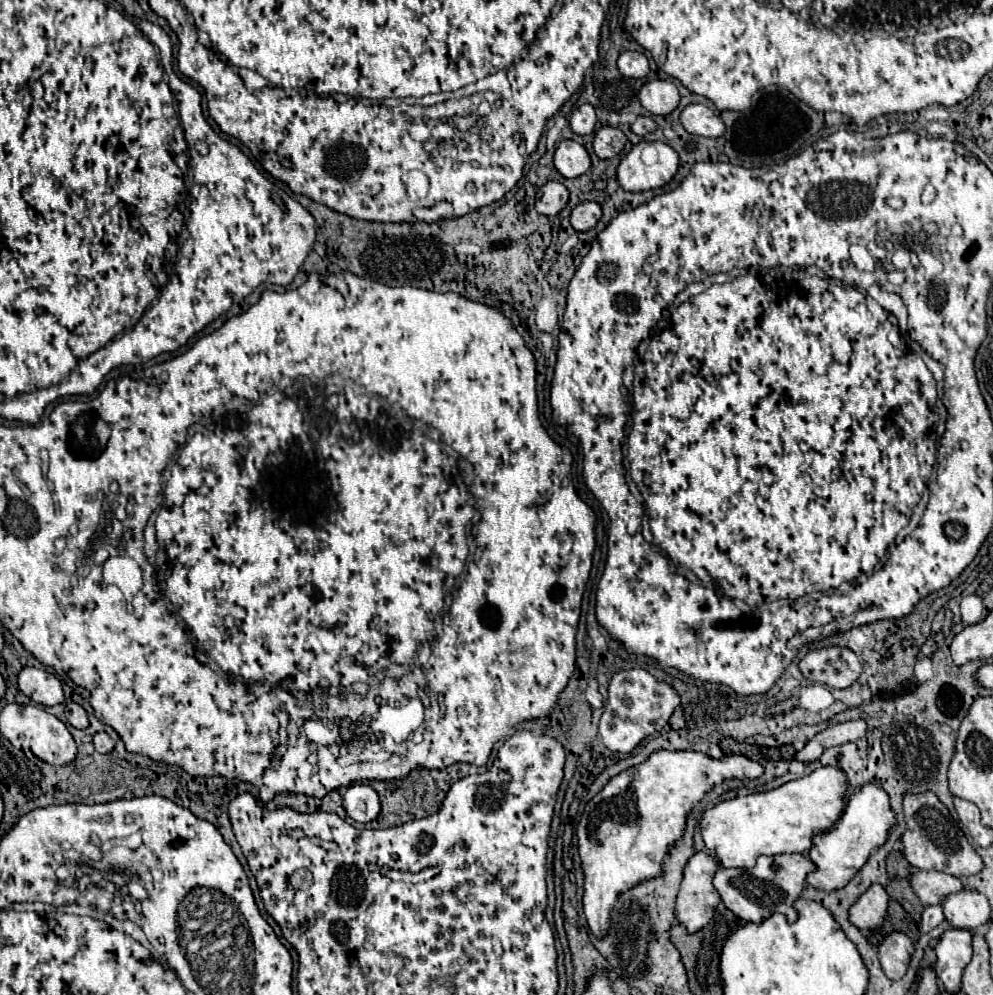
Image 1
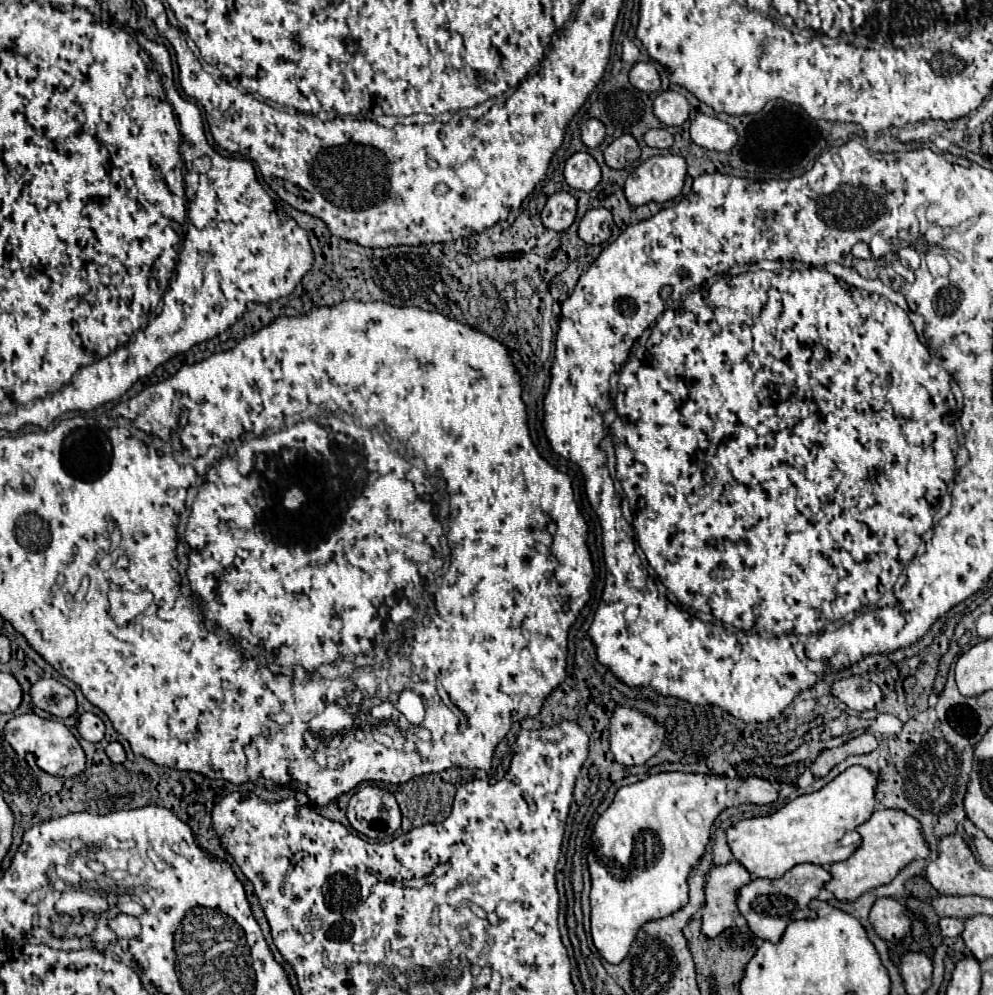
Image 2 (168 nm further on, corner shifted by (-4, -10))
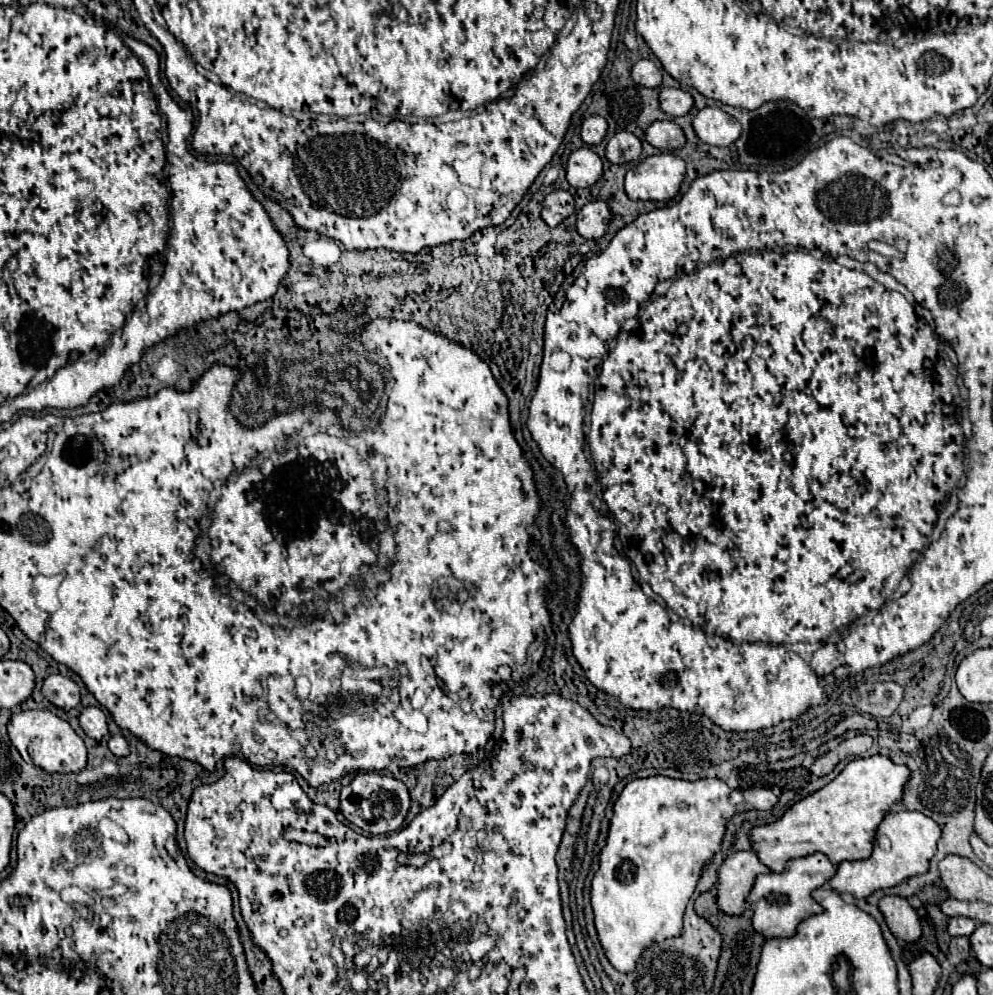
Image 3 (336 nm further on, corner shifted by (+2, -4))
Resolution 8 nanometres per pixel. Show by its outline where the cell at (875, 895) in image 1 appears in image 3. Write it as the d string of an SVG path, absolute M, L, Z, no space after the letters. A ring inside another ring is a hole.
M883 897L879 909L897 939L913 943L921 937L921 923L917 911L903 897Z

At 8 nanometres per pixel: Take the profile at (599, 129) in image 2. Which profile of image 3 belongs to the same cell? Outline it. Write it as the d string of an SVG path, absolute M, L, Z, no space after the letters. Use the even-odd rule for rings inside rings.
M591 115L583 121L581 125L581 139L587 145L597 145L603 141L603 137L607 135L607 121L599 115Z

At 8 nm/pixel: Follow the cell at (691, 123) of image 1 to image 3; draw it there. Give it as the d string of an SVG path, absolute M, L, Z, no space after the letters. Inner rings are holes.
M705 107L695 115L693 129L707 145L727 147L741 135L741 125L735 117L727 115L719 107Z

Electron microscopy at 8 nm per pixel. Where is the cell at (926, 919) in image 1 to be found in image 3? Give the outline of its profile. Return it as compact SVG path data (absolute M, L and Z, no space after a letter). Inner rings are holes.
M951 917L949 919L949 933L953 937L969 937L977 929L977 923L967 917Z

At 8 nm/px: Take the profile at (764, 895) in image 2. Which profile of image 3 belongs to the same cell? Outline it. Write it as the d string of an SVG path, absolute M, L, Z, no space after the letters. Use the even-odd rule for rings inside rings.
M813 853L795 861L787 863L787 869L783 873L769 873L759 875L747 901L753 907L753 927L757 933L771 937L793 937L797 933L797 925L805 921L811 915L823 913L823 907L813 901L811 891L827 883L833 873L837 871L837 865L833 865L823 853Z

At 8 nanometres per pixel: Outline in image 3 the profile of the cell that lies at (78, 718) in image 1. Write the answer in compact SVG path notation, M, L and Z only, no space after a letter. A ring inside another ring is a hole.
M85 707L79 715L79 723L93 739L101 739L107 733L107 717L99 707Z

